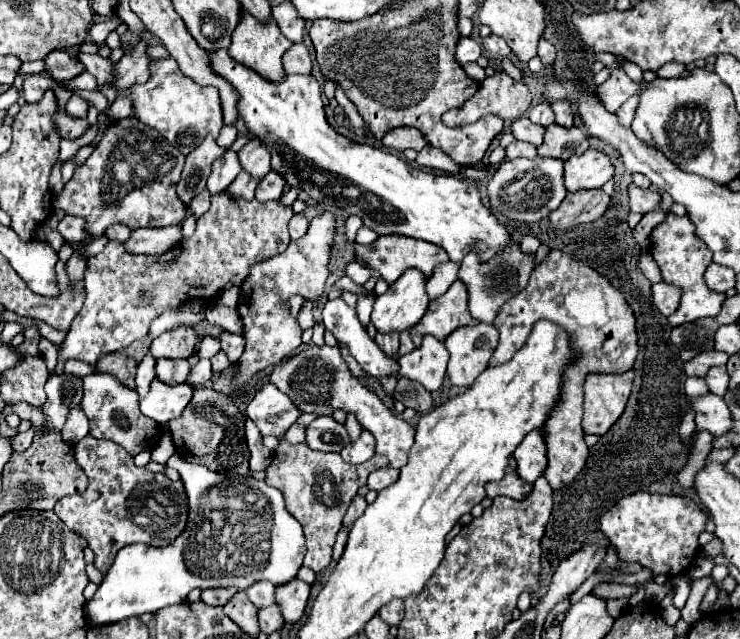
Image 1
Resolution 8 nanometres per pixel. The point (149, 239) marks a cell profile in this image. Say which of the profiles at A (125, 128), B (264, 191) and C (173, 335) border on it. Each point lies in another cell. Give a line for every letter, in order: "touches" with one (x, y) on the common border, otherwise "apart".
A: touches (155, 227)
B: apart
C: apart

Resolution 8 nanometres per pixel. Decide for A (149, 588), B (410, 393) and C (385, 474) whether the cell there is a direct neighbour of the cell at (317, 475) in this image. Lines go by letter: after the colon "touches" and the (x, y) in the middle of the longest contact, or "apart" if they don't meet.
A: touches (294, 517)
B: apart
C: touches (375, 470)

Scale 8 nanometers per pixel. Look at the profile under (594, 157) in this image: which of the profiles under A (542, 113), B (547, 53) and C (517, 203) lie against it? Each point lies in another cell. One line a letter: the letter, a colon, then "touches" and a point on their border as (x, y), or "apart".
A: apart
B: apart
C: touches (563, 178)

